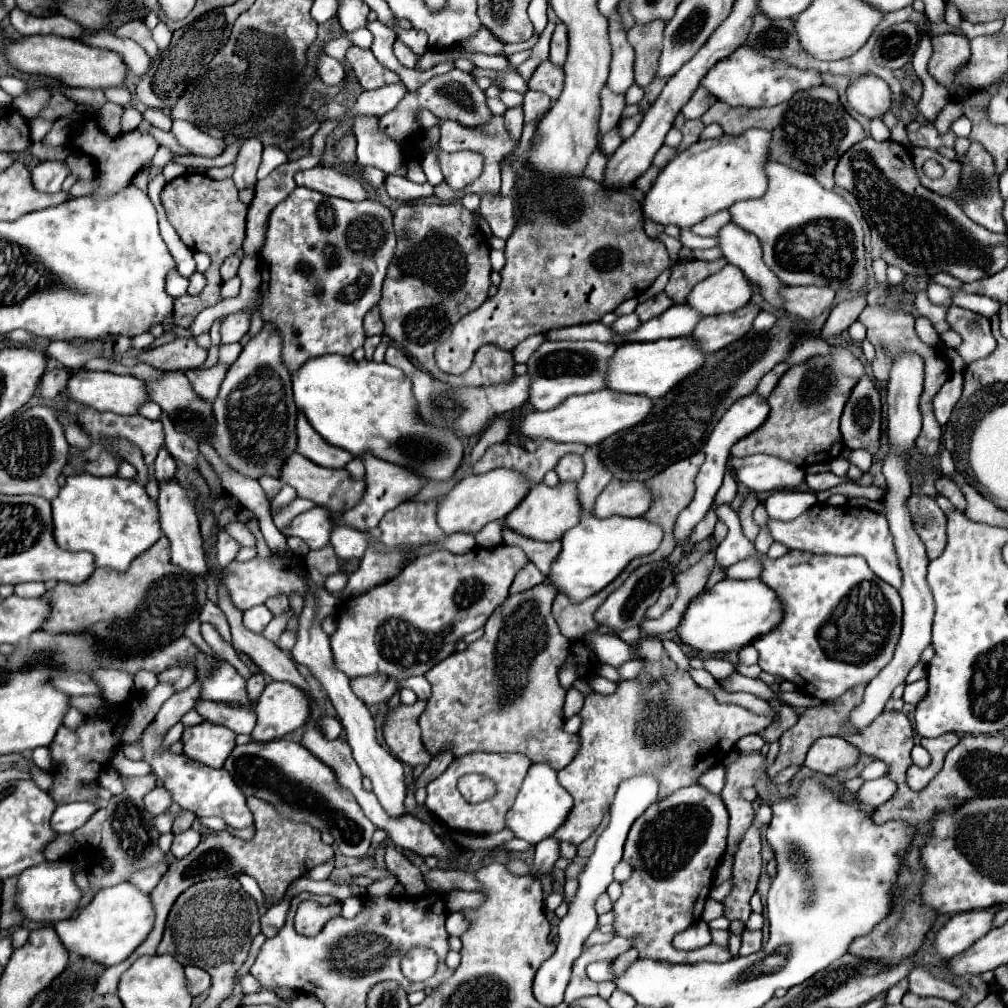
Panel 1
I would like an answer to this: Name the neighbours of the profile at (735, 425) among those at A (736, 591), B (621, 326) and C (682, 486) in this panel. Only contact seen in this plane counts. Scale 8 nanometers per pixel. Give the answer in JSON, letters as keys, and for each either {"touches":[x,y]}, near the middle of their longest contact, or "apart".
{"A":"apart","B":"apart","C":{"touches":[690,501]}}

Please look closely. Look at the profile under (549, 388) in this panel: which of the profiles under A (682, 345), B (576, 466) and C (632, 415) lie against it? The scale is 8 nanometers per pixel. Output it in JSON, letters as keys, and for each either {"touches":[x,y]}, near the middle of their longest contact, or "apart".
{"A":{"touches":[608,365]},"B":"apart","C":{"touches":[565,400]}}

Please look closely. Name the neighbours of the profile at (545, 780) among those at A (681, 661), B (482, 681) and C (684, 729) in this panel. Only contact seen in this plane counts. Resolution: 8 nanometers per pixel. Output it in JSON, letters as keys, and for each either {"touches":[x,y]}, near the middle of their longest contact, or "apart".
{"A":"apart","B":{"touches":[547,763]},"C":{"touches":[572,800]}}

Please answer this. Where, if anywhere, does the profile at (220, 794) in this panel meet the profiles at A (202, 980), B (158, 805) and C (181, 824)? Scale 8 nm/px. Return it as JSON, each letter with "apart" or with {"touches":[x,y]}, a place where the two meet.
{"A":"apart","B":{"touches":[170,792]},"C":{"touches":[190,811]}}

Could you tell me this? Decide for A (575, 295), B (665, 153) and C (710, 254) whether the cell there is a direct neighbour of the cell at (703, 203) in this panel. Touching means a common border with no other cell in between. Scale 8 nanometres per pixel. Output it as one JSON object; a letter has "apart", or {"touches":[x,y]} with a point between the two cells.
{"A":{"touches":[640,212]},"B":{"touches":[670,160]},"C":"apart"}

